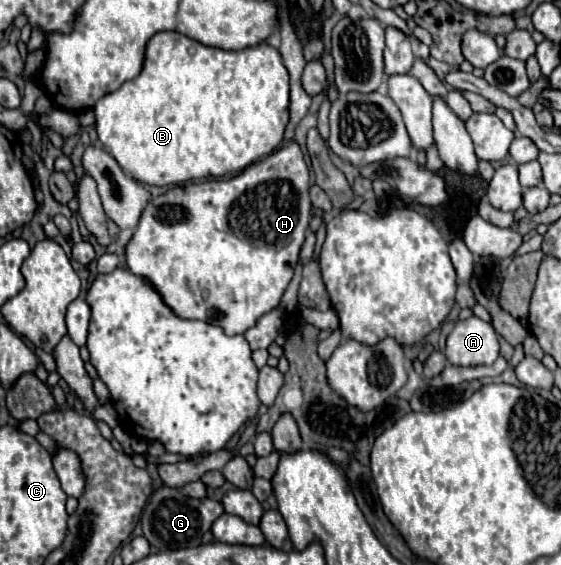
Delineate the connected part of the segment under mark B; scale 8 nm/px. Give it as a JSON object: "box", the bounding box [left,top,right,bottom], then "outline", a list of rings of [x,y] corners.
{"box":[93,32,291,186],"outline":[[[157,32],[155,36],[151,36],[151,40],[147,42],[145,48],[145,62],[143,62],[143,70],[137,78],[125,82],[121,88],[117,88],[115,92],[109,92],[105,96],[101,96],[97,100],[97,104],[93,106],[95,118],[97,118],[97,134],[101,144],[109,150],[109,154],[119,162],[119,166],[137,182],[149,184],[149,186],[173,186],[173,184],[183,184],[187,180],[199,180],[199,178],[207,178],[207,176],[225,176],[231,172],[241,172],[247,166],[251,166],[253,162],[273,154],[281,142],[283,142],[283,134],[285,128],[289,124],[289,104],[291,104],[291,96],[289,96],[289,72],[283,64],[283,58],[279,54],[279,50],[275,50],[269,44],[257,44],[253,48],[245,48],[245,50],[221,50],[221,48],[211,48],[211,46],[203,46],[197,40],[191,40],[179,32]]]}

